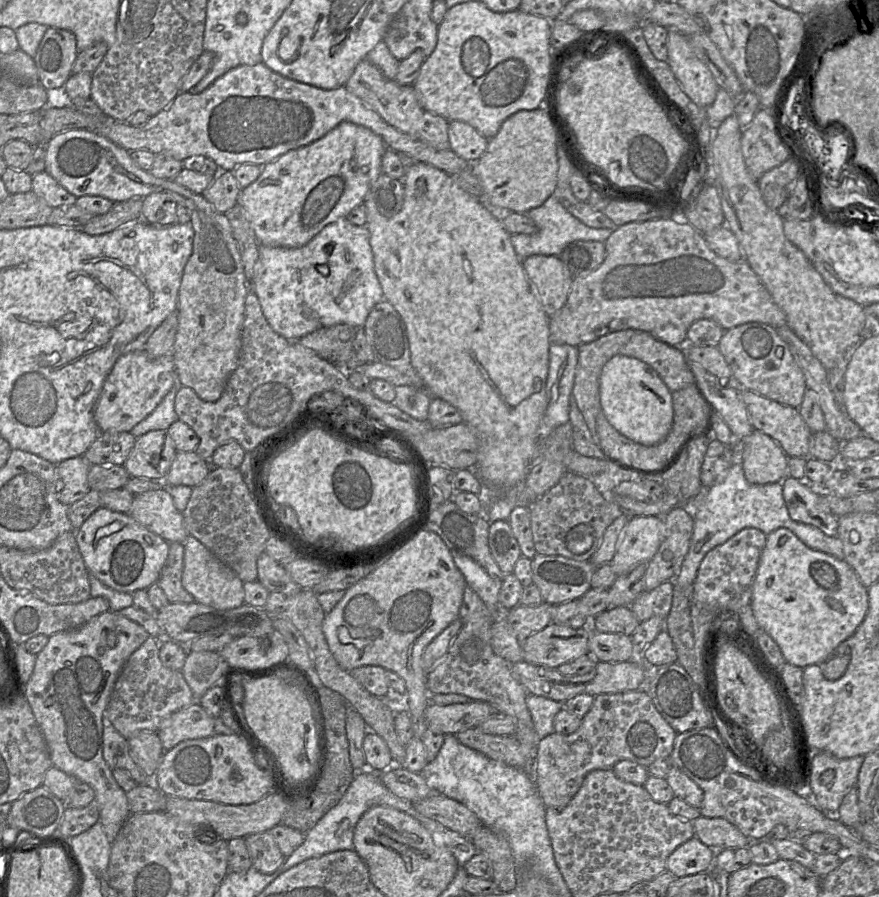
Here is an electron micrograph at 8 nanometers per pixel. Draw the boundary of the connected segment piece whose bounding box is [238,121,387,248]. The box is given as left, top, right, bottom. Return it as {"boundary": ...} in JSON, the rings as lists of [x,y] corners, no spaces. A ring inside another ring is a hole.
{"boundary":[[[343,121],[318,140],[288,151],[262,166],[259,177],[241,190],[238,199],[238,203],[246,211],[259,244],[299,248],[306,245],[326,225],[339,218],[346,218],[368,196],[371,185],[382,172],[381,159],[386,150],[387,146],[382,138],[372,130]]]}

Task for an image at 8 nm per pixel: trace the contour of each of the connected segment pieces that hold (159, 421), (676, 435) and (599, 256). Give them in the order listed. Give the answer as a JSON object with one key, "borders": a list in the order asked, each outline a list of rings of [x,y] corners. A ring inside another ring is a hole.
{"borders":[[[[176,382],[162,401],[145,419],[135,425],[130,433],[136,438],[153,430],[167,430],[178,419],[175,411],[175,398],[182,385]]],[[[696,384],[672,393],[673,424],[663,441],[669,452],[669,462],[674,462],[687,441],[698,434],[711,432],[712,407]]],[[[577,240],[567,244],[558,257],[574,277],[584,276],[598,268],[605,254],[604,242]]]]}

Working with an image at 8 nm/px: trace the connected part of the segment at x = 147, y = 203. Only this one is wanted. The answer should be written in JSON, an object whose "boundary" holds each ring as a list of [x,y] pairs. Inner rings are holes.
{"boundary":[[[153,192],[142,198],[142,219],[153,225],[173,225],[177,221],[177,203],[171,195]]]}

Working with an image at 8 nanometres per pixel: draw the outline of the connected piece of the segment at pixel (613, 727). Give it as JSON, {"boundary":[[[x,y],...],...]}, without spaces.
{"boundary":[[[641,688],[594,696],[590,710],[582,717],[580,727],[570,735],[553,732],[538,741],[536,787],[546,807],[562,809],[579,791],[586,775],[597,769],[613,769],[620,760],[631,760],[648,768],[657,759],[668,759],[677,732],[662,717],[647,692]]]}

